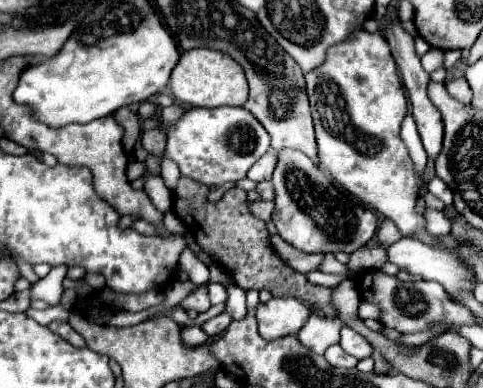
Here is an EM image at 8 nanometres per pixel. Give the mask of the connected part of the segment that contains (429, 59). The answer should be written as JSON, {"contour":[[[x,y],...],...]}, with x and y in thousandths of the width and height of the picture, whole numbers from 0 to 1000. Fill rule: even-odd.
{"contour":[[[892,124],[876,149],[872,149],[872,165],[880,175],[884,191],[896,191],[901,180],[909,175],[921,175],[921,134],[913,134],[909,124]]]}

